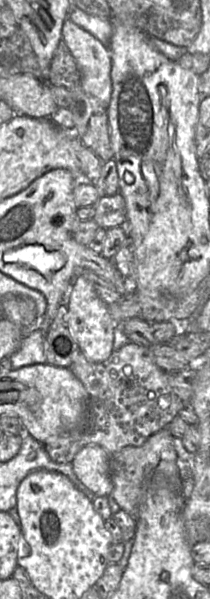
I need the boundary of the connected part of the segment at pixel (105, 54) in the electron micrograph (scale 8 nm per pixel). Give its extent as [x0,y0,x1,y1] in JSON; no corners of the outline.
[62,18,112,108]

